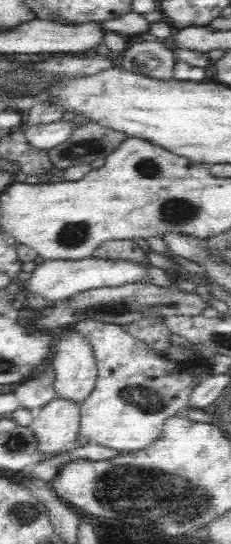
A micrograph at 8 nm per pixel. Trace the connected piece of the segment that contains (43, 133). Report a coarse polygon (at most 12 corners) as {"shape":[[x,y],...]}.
{"shape":[[63,119],[27,125],[23,135],[33,149],[48,151],[65,142],[78,125]]}

